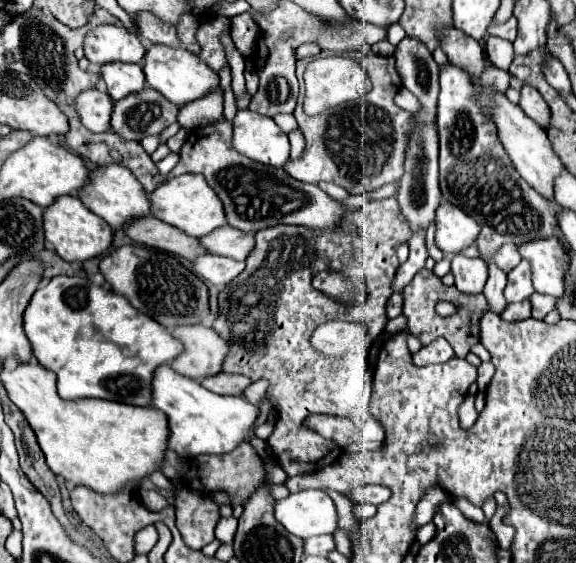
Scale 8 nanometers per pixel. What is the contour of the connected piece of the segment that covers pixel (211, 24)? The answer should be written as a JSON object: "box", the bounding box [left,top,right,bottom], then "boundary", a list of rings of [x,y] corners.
{"box":[196,16,230,72],"boundary":[[[210,16],[206,20],[200,20],[196,40],[202,48],[200,58],[214,70],[220,72],[224,66],[228,66],[226,48],[222,46],[222,34],[230,30],[230,18],[226,16]]]}

